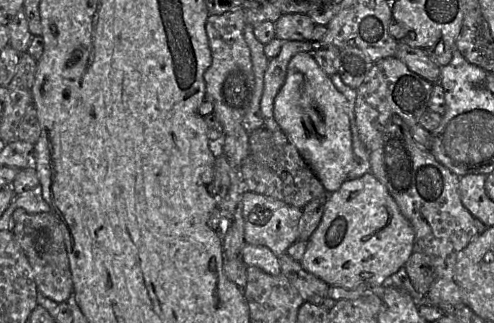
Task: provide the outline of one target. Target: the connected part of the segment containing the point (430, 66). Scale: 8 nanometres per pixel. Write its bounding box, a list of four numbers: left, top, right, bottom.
[394,41,441,83]

